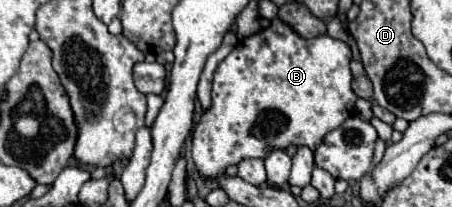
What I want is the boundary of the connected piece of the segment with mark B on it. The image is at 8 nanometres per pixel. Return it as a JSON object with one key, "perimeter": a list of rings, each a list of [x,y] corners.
{"perimeter":[[[278,18],[272,20],[272,26],[266,28],[266,30],[260,30],[244,40],[240,40],[236,44],[236,48],[218,64],[216,72],[214,72],[214,84],[212,84],[212,106],[202,114],[200,122],[196,124],[194,132],[192,132],[192,160],[196,164],[196,170],[200,172],[200,176],[204,180],[216,180],[220,174],[224,174],[224,170],[230,166],[230,164],[238,164],[240,160],[244,158],[266,158],[268,152],[272,150],[278,150],[278,148],[286,148],[290,144],[294,146],[308,146],[310,150],[316,150],[316,146],[322,142],[324,134],[328,134],[330,130],[334,130],[336,126],[340,126],[346,118],[350,118],[354,114],[354,102],[356,102],[356,94],[352,92],[352,74],[350,74],[350,58],[352,58],[352,52],[350,48],[342,42],[342,40],[334,40],[330,36],[318,36],[318,38],[300,38],[290,26],[286,26],[284,22],[280,22]]]}

